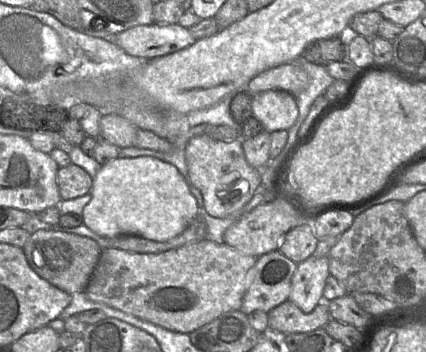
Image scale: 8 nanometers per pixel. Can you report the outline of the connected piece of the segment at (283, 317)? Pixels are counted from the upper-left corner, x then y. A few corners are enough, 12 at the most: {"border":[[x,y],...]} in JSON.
{"border":[[322,297],[305,313],[289,299],[268,313],[271,335],[324,328],[330,320]]}

